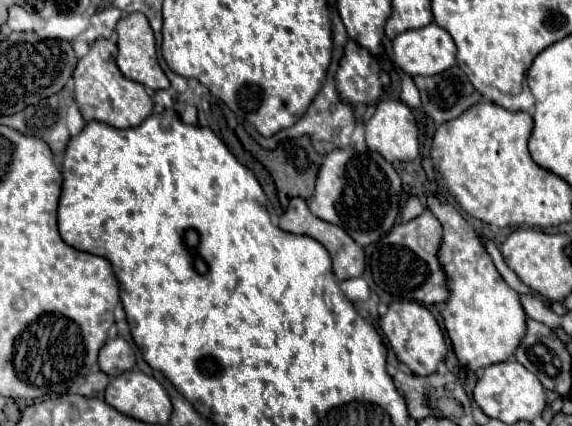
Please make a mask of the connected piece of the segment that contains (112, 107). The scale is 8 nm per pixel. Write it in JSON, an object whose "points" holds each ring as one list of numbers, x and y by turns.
{"points":[[98,39,74,69,74,97,84,121,102,121,118,129,140,125,152,113,152,99,142,83,126,79,116,65,118,47,110,39]]}

